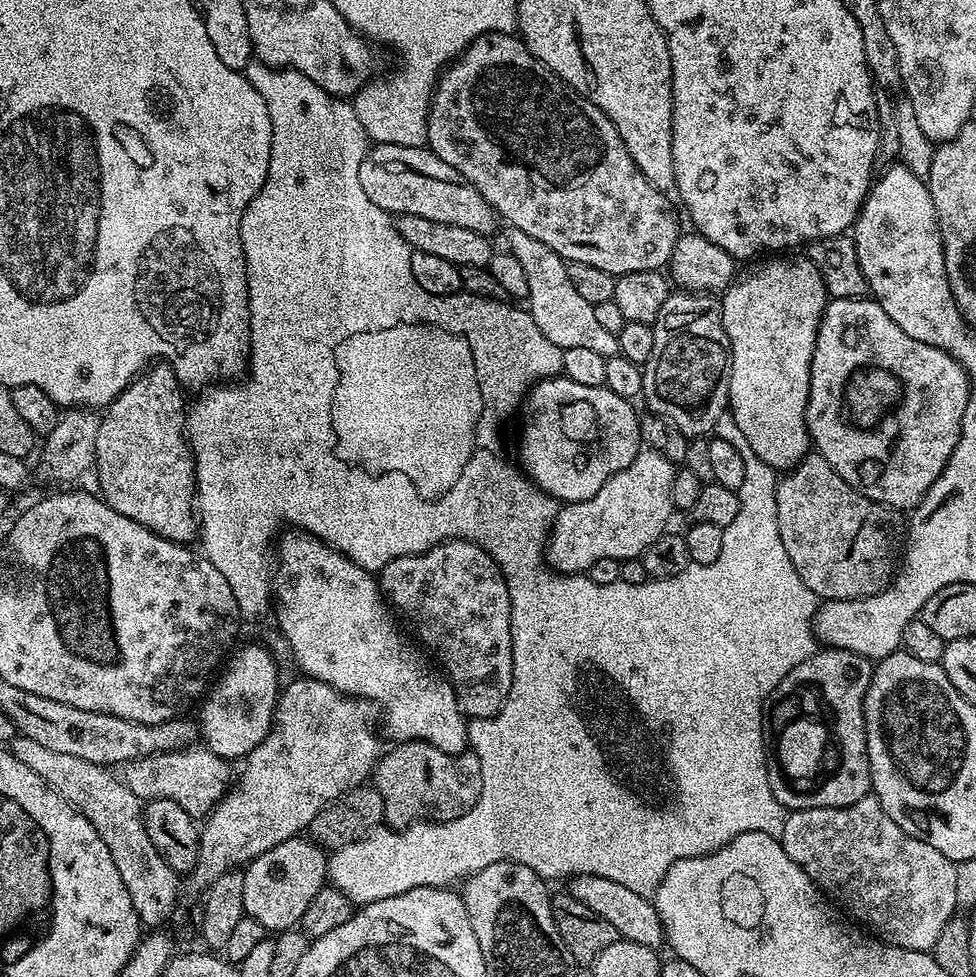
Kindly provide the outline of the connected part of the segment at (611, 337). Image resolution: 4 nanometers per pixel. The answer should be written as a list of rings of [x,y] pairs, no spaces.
[[[509,227],[507,251],[522,262],[528,279],[528,294],[526,297],[527,311],[531,312],[538,330],[554,342],[554,346],[566,349],[570,346],[583,346],[595,350],[603,356],[615,356],[620,347],[616,341],[616,333],[605,330],[598,323],[593,304],[586,302],[578,290],[574,290],[574,282],[570,280],[568,264],[546,242],[538,242],[538,238],[530,238],[530,234],[522,234],[522,230]]]

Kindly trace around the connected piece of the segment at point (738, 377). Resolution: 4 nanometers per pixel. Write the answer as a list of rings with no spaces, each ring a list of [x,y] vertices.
[[[772,254],[761,260],[764,261],[757,268],[750,269],[748,276],[742,278],[740,276],[734,279],[719,297],[722,326],[732,343],[732,373],[730,374],[730,386],[728,387],[728,408],[734,422],[738,422],[742,434],[746,434],[746,442],[750,442],[754,454],[758,454],[758,458],[762,458],[762,462],[766,462],[777,470],[791,470],[795,468],[799,460],[803,460],[810,452],[810,437],[808,435],[808,423],[806,422],[806,410],[810,398],[810,362],[814,358],[814,342],[818,334],[820,319],[830,297],[826,286],[822,282],[822,274],[818,274],[818,266],[814,266],[814,262],[807,254]]]

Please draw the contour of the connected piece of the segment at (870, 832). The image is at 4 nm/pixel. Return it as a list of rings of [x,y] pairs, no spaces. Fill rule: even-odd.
[[[875,794],[864,796],[845,808],[798,808],[789,811],[778,839],[786,854],[806,870],[829,900],[842,906],[853,921],[871,930],[887,944],[931,952],[934,942],[938,942],[938,934],[942,934],[942,926],[957,915],[956,899],[960,896],[957,865],[946,858],[946,854],[934,850],[934,846],[906,834],[906,830],[902,830],[886,810],[882,810]]]

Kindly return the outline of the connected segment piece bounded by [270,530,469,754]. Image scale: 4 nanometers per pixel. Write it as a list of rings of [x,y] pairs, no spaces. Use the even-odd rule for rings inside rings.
[[[288,530],[288,533],[286,532],[278,540],[278,548],[280,544],[280,565],[277,568],[275,565],[274,571],[271,573],[270,592],[274,597],[274,612],[276,608],[276,620],[280,623],[280,632],[284,635],[284,640],[288,643],[288,648],[292,651],[292,656],[296,659],[297,666],[304,671],[301,673],[307,679],[326,682],[331,688],[338,689],[339,692],[343,692],[346,696],[354,696],[361,700],[369,701],[373,705],[381,704],[384,707],[385,733],[383,732],[383,735],[385,737],[387,737],[386,735],[393,736],[393,741],[424,740],[430,746],[434,746],[443,752],[453,754],[463,753],[469,747],[469,721],[466,719],[464,713],[461,712],[460,703],[456,701],[456,692],[452,688],[452,681],[441,675],[439,671],[436,671],[437,673],[432,672],[433,665],[431,663],[428,665],[424,661],[425,653],[415,643],[412,643],[413,645],[408,644],[407,638],[400,633],[400,628],[396,625],[397,617],[394,615],[388,601],[385,600],[383,592],[380,591],[377,577],[373,573],[367,572],[364,568],[358,567],[353,560],[349,560],[347,556],[344,556],[340,552],[340,549],[332,548],[328,544],[325,544],[323,540],[318,539],[317,536],[309,536],[307,532],[299,530]]]

